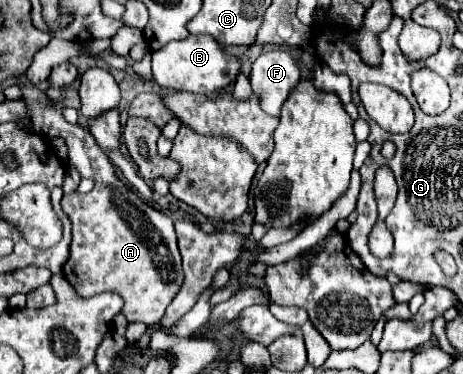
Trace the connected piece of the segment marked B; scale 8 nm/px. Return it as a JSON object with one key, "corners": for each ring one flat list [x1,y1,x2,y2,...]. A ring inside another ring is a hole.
{"corners":[[190,35,184,41,170,41,152,55,152,73,164,91,188,91,214,95,224,91,240,73,240,59,222,51,210,35]]}

